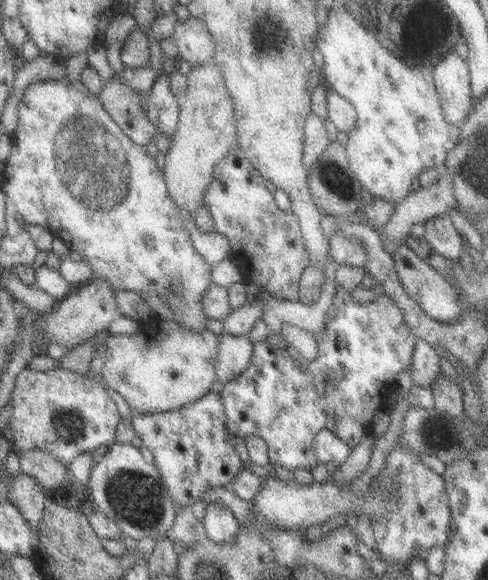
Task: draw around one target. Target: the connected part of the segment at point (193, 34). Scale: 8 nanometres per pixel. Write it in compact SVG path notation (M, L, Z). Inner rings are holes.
M187 17L177 20L173 33L168 39L176 50L176 58L185 60L191 67L212 60L214 55L214 42L202 20Z

